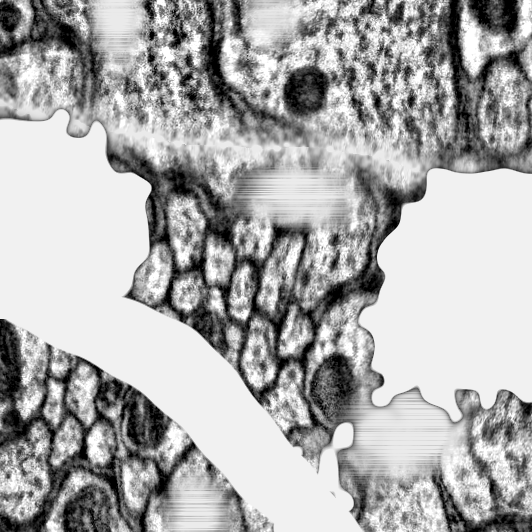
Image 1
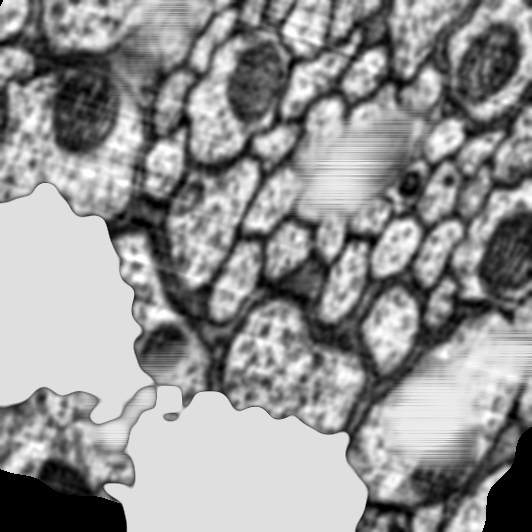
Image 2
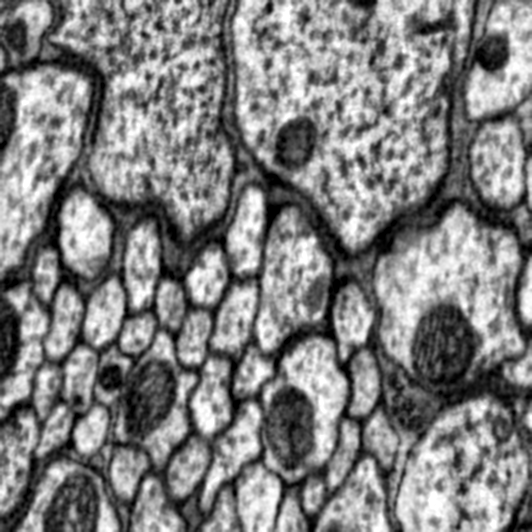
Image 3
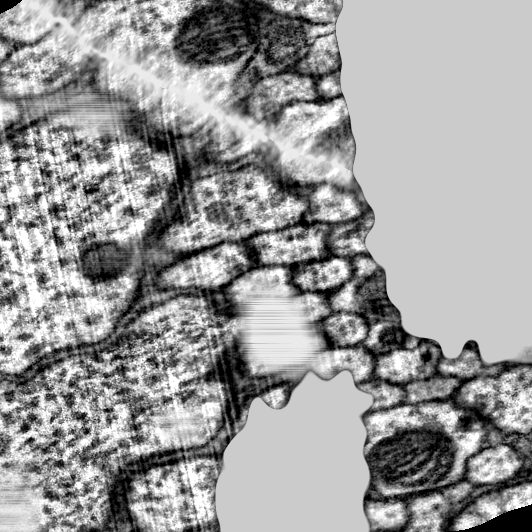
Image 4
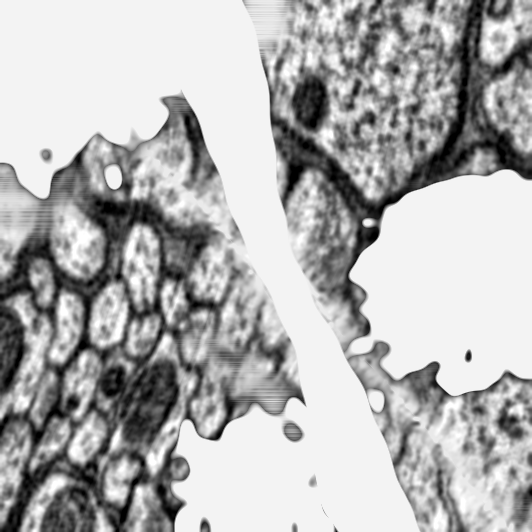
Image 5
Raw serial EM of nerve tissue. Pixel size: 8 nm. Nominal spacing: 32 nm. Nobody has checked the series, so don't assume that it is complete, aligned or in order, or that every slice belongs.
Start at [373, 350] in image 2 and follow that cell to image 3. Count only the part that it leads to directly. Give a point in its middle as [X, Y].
[85, 233]

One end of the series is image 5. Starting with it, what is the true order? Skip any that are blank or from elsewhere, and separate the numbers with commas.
5, 2, 3, 4, 1

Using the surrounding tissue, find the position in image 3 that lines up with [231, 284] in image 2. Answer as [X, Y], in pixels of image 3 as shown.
[249, 225]

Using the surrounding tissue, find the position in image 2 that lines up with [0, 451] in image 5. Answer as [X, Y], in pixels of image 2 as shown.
[526, 160]

